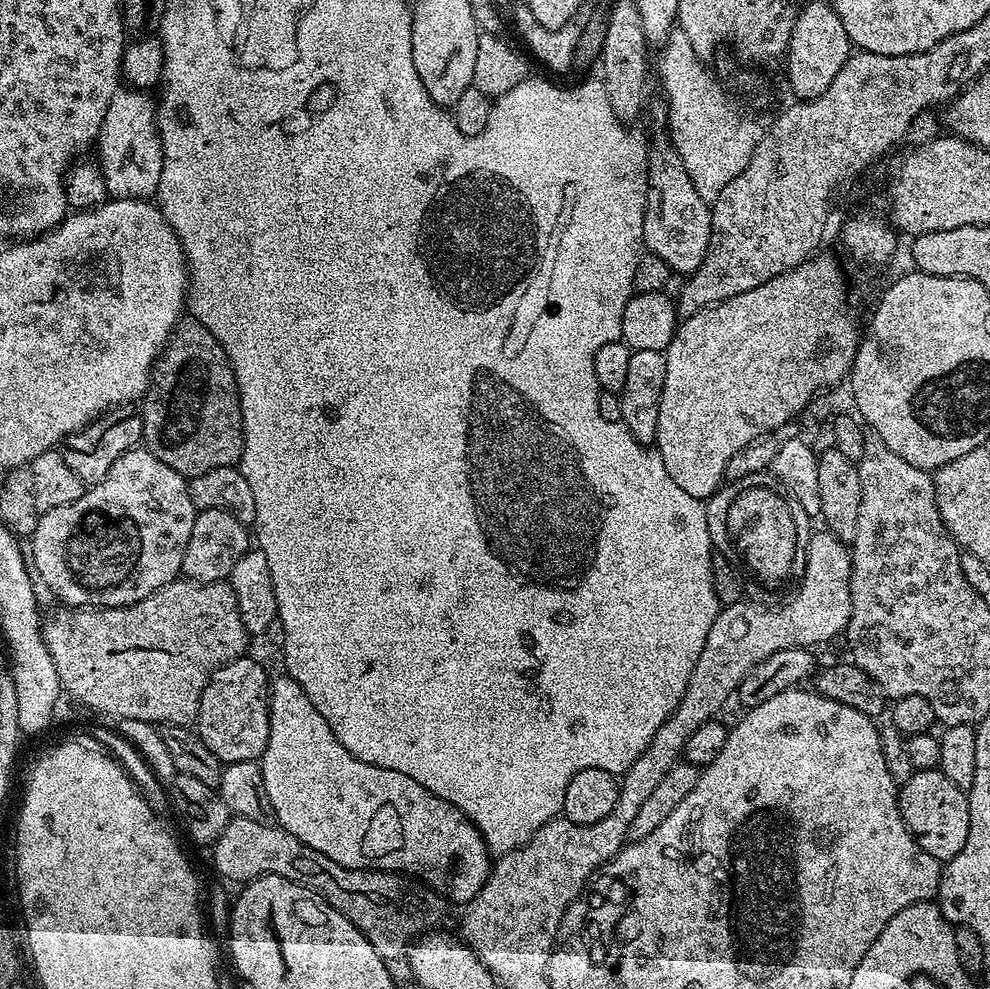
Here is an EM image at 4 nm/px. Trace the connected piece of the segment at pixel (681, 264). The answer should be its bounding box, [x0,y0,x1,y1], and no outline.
[644,135,712,274]

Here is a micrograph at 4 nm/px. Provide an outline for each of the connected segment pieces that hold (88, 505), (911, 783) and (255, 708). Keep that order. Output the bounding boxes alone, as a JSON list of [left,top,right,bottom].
[[30,446,197,608],[899,768,970,862],[194,655,270,764]]

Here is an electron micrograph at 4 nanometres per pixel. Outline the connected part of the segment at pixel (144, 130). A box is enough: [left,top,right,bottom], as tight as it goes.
[94,87,162,200]

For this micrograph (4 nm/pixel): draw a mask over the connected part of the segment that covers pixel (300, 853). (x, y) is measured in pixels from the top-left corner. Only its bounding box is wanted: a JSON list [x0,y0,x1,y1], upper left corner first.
[210,816,446,962]

